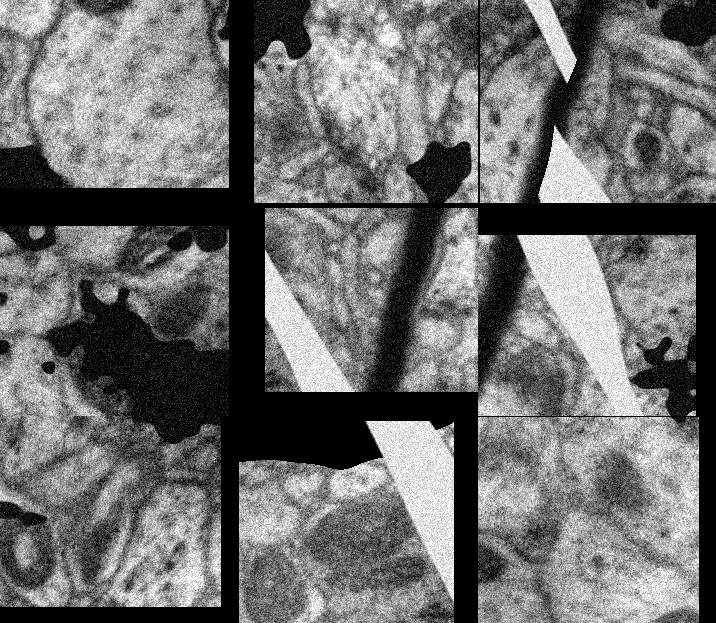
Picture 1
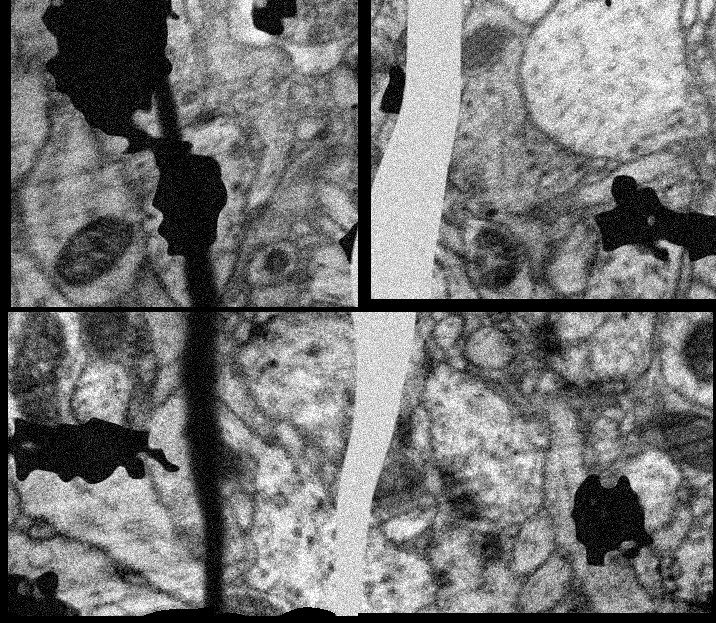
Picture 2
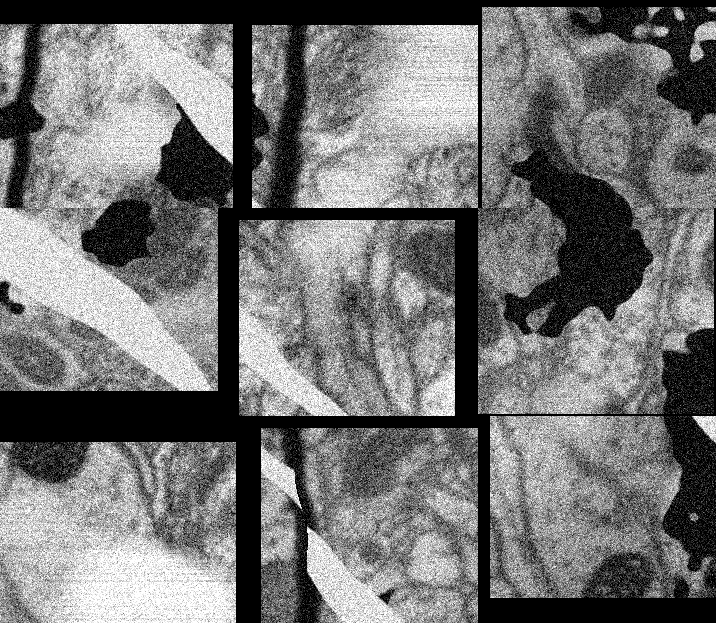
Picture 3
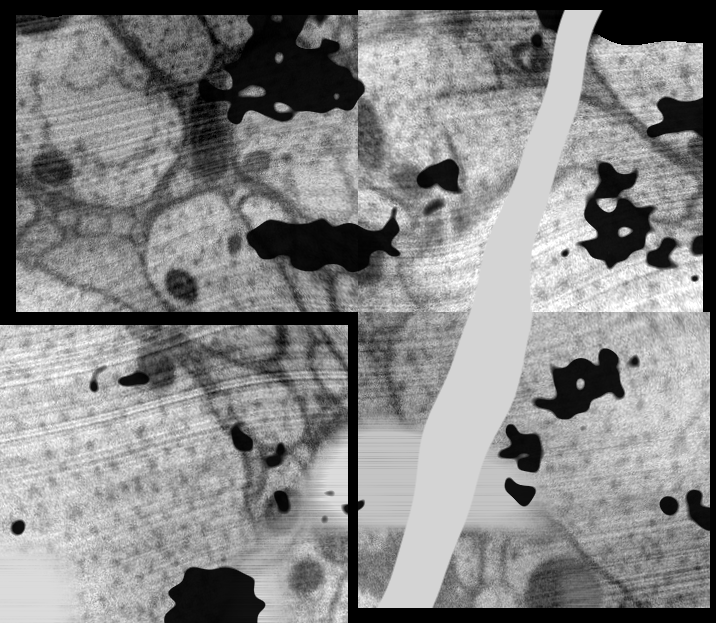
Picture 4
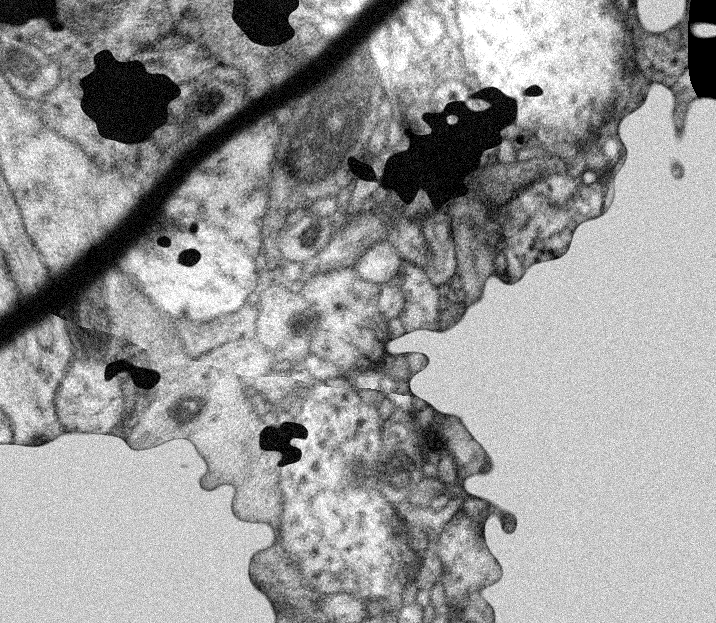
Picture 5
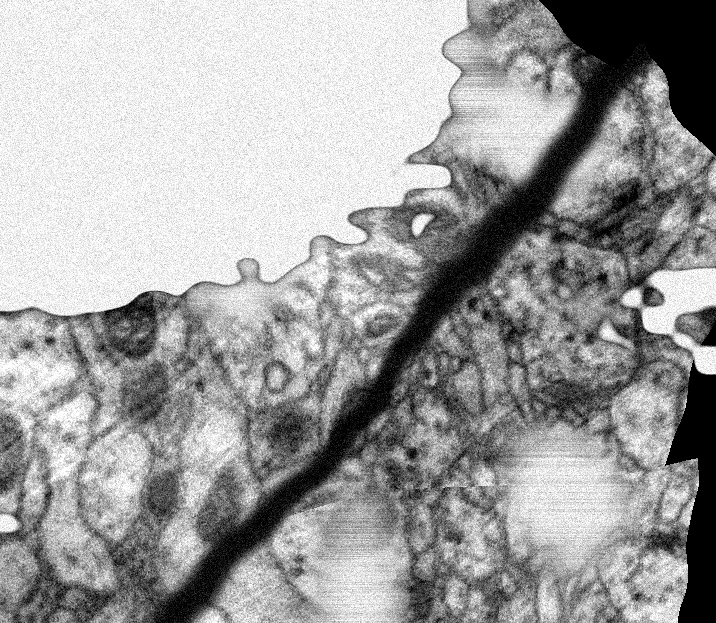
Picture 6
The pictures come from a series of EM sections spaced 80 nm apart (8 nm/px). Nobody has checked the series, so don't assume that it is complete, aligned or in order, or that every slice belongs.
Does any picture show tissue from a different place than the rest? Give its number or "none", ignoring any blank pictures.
4

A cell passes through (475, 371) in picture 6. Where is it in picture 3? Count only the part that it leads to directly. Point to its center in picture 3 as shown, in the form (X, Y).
(509, 406)

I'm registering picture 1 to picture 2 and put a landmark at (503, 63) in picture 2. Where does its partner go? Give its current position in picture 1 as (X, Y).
(14, 90)

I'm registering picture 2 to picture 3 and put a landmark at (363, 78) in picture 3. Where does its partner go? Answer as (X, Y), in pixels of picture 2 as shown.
(351, 2)

